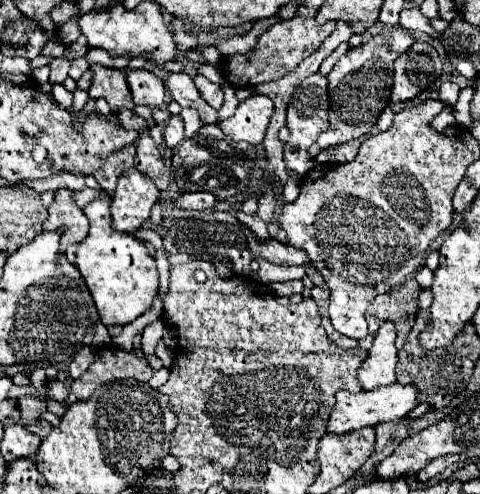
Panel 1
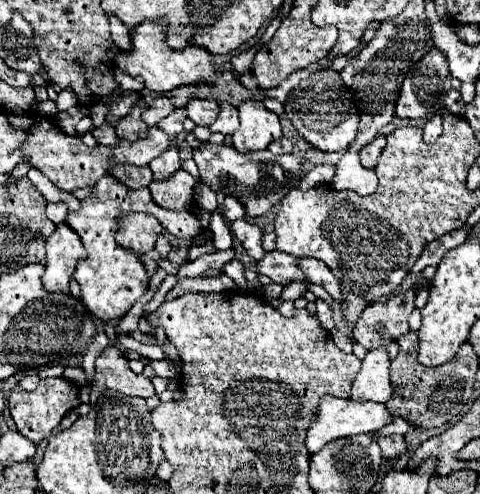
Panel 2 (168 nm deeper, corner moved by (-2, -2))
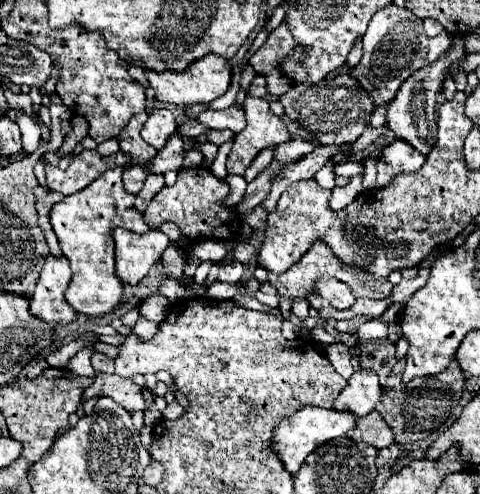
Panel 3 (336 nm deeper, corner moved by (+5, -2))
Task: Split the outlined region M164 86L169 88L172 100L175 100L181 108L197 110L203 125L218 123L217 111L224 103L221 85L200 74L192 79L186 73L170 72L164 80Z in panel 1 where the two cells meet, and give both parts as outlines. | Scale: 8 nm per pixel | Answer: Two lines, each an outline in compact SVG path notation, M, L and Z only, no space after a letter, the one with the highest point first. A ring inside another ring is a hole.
M170 72L164 80L164 86L169 88L172 100L175 100L181 108L194 108L201 116L203 125L218 123L218 112L201 97L194 79L186 73Z
M200 74L194 76L194 84L196 84L197 90L205 102L207 102L207 105L219 111L224 103L224 95L223 90L221 90L221 85L211 82L208 78L204 78Z

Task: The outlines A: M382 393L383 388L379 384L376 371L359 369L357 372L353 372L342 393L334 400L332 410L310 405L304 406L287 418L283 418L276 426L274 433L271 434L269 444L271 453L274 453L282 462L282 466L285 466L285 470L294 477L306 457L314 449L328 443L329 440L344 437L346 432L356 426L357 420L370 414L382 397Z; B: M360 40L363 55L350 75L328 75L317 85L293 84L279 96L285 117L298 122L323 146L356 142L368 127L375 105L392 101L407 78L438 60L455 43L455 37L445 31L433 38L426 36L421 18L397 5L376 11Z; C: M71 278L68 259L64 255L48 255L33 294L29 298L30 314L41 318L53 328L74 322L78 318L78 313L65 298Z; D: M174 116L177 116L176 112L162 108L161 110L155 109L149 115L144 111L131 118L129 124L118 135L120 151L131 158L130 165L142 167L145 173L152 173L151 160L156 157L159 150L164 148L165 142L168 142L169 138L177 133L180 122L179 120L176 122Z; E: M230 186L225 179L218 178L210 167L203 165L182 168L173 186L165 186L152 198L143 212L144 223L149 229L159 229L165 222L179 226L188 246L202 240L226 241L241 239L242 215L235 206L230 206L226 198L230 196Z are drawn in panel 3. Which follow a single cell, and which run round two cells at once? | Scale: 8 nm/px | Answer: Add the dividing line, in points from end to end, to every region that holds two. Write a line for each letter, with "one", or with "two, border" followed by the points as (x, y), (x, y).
A: two, border (332, 409), (349, 411), (357, 419)
B: two, border (350, 75), (363, 87), (375, 104)
C: one
D: two, border (148, 115), (141, 127), (140, 134), (157, 151)
E: one

